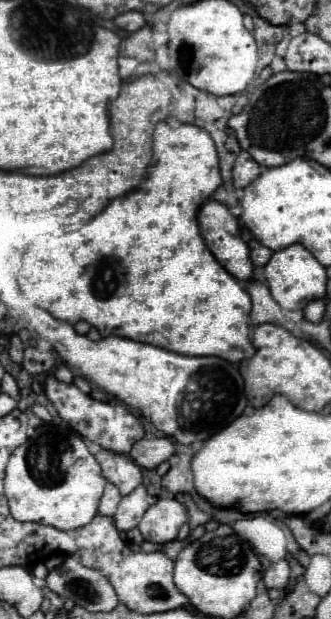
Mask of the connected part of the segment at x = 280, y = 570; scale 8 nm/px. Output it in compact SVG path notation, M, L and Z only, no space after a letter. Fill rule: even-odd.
M280 560L280 562L272 564L264 572L264 584L268 588L286 588L288 586L288 578L290 578L290 566L288 566L286 560Z

